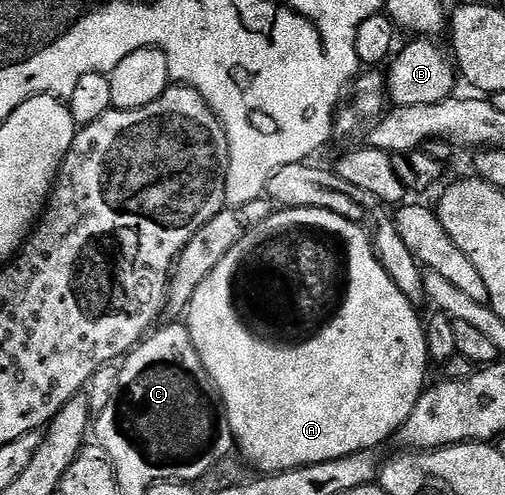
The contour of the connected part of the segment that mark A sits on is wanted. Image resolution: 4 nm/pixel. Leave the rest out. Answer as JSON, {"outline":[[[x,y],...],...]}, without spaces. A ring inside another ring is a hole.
{"outline":[[[309,206],[280,208],[265,222],[252,227],[243,238],[240,238],[238,244],[234,244],[234,248],[230,248],[230,252],[222,256],[218,268],[214,268],[214,272],[210,272],[210,276],[206,276],[206,280],[202,280],[202,284],[194,292],[192,303],[188,305],[186,311],[186,325],[194,340],[194,348],[198,348],[198,356],[206,372],[210,372],[222,396],[232,436],[238,450],[241,450],[239,453],[243,461],[248,464],[253,462],[260,472],[297,470],[299,466],[322,464],[326,460],[338,460],[342,456],[350,456],[363,450],[375,451],[376,446],[382,445],[387,438],[395,439],[400,433],[402,424],[406,424],[410,412],[414,412],[420,395],[426,389],[424,377],[428,374],[428,366],[430,367],[424,335],[426,326],[422,318],[420,322],[412,306],[415,306],[413,299],[406,297],[382,268],[379,258],[376,257],[376,251],[372,249],[372,243],[368,241],[368,236],[362,227],[356,226],[350,220],[329,210],[315,210]],[[235,282],[244,282],[240,294],[244,297],[244,306],[248,310],[236,310],[236,302],[232,299],[232,285]],[[327,286],[332,286],[332,294],[336,298],[328,298]],[[272,290],[280,297],[280,302],[284,306],[292,302],[288,290],[296,290],[296,306],[300,310],[260,310],[264,302],[271,300]],[[315,290],[317,300],[325,301],[324,310],[304,310],[308,306],[308,294],[314,293]]]}

